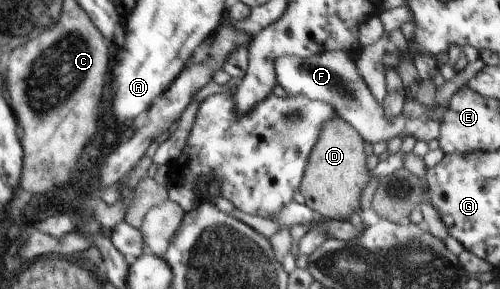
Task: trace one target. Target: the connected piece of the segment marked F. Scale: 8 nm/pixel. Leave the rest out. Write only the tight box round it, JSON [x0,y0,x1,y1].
[274,52,440,146]

